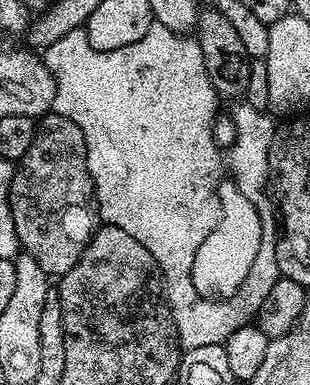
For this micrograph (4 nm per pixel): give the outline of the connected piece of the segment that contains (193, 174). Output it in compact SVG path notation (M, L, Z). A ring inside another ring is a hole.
M154 23L146 35L130 47L98 51L90 43L87 28L81 27L47 46L42 60L50 75L54 75L56 84L51 112L78 123L84 136L88 170L96 188L99 220L106 225L122 227L126 235L134 235L134 239L150 251L159 276L164 276L162 292L174 315L176 340L180 342L181 350L216 345L216 321L236 321L236 317L240 317L240 321L249 324L259 313L262 299L266 299L270 287L274 287L280 277L276 262L278 217L276 213L268 217L268 210L274 205L268 190L270 182L264 173L264 145L272 142L273 118L265 110L247 103L240 103L234 114L240 135L235 151L237 181L248 198L260 206L260 213L264 213L264 241L260 241L260 257L256 257L256 269L252 269L252 277L248 277L248 289L232 297L232 293L216 293L216 286L222 281L218 275L221 256L216 252L216 237L208 237L208 229L218 227L218 207L216 197L212 197L212 182L216 181L218 164L209 140L209 124L218 120L218 94L208 78L199 43L191 36Z

